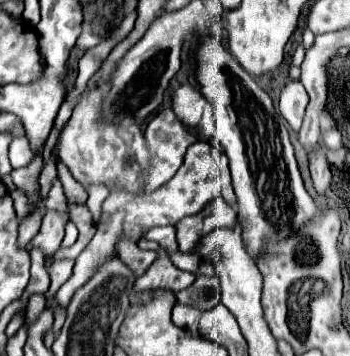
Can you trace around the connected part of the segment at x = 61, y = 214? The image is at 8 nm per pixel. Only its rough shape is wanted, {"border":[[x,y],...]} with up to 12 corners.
{"border":[[47,211],[31,241],[45,257],[53,257],[63,241],[67,211]]}

